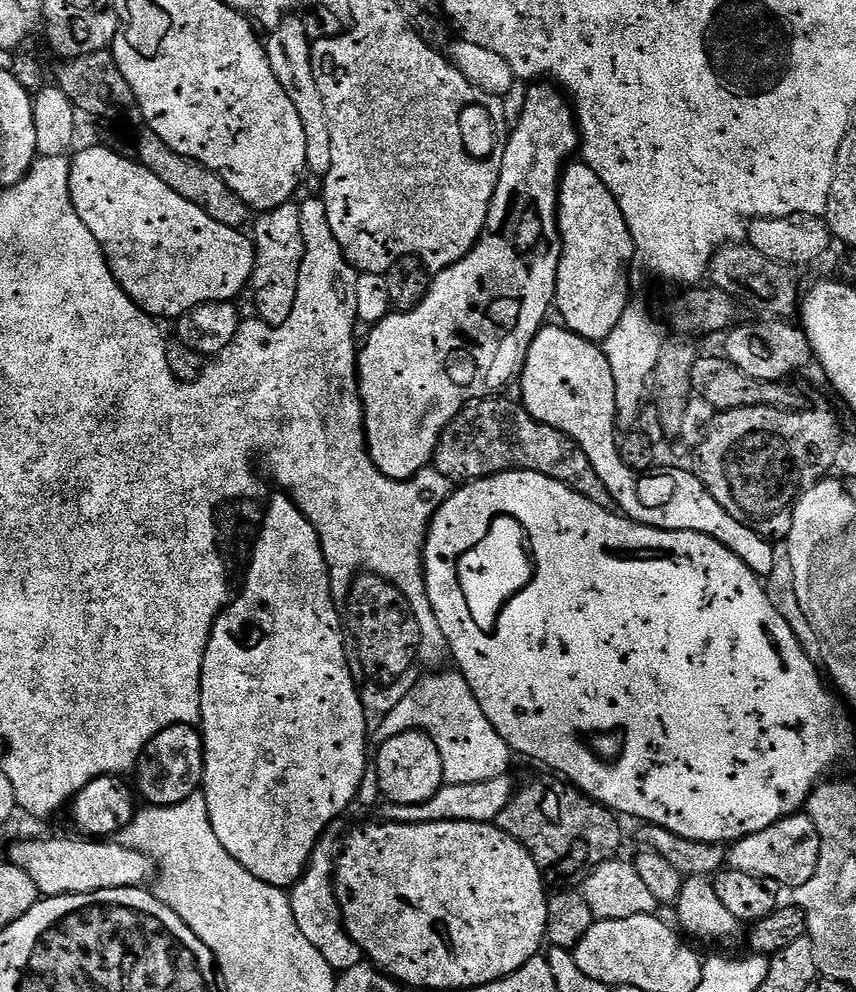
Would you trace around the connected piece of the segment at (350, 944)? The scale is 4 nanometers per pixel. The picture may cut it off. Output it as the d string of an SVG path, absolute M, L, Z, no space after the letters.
M329 830L324 833L323 836L320 837L319 842L314 846L314 850L312 851L312 856L308 859L308 865L306 866L306 870L302 874L302 878L298 881L298 883L293 884L290 889L290 895L292 897L292 909L294 910L294 922L298 922L298 930L302 930L302 934L306 937L310 942L310 946L314 946L314 950L318 950L318 954L322 954L322 958L326 958L326 962L330 962L330 966L332 967L333 972L339 974L341 972L345 972L346 970L350 970L354 966L358 966L362 962L362 953L360 951L359 946L352 941L350 938L350 934L344 928L344 919L342 918L342 914L340 913L340 907L338 906L338 898L336 897L336 881L334 879L336 874L336 860L340 856L341 845L338 843L338 836L336 840L335 831Z

